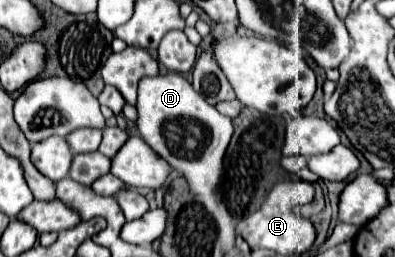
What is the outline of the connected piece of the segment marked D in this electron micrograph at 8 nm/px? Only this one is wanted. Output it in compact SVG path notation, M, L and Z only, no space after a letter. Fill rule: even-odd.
M159 73L139 81L137 129L151 149L181 171L193 193L211 191L223 175L223 155L233 135L233 123L209 105L181 73Z

